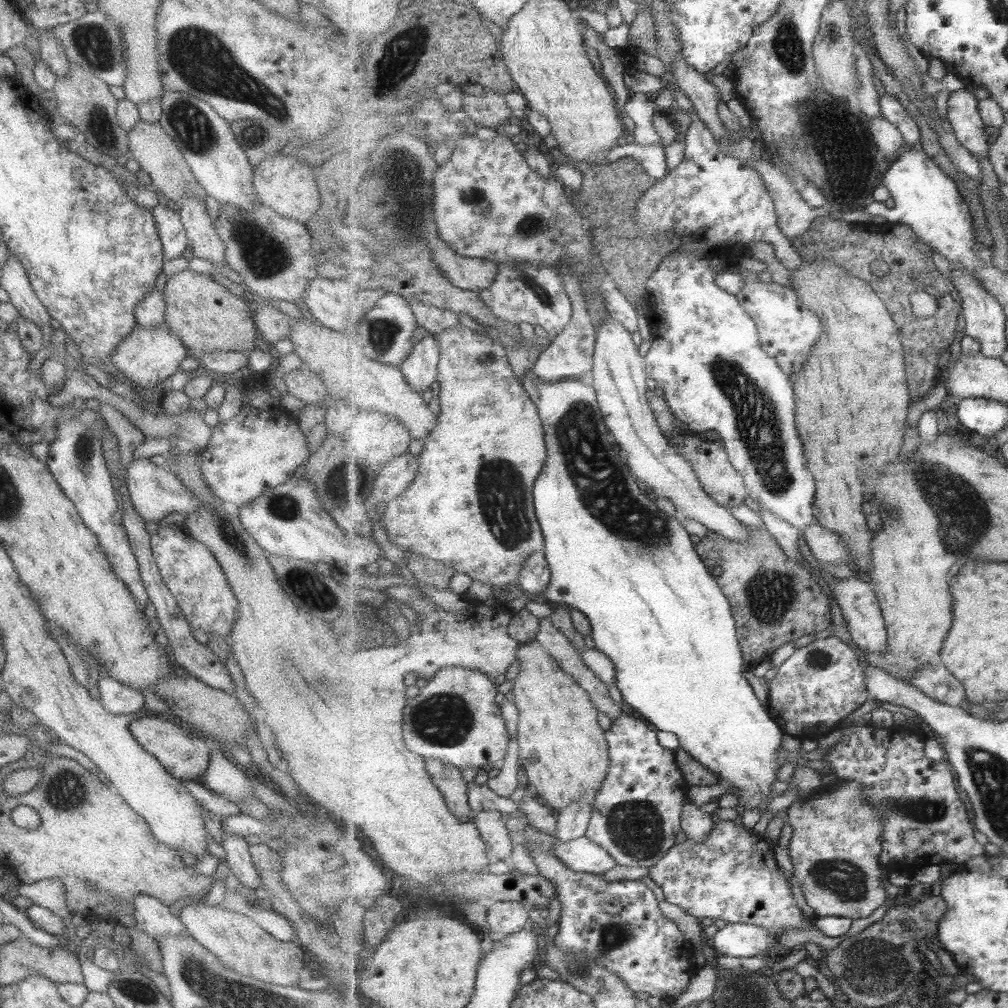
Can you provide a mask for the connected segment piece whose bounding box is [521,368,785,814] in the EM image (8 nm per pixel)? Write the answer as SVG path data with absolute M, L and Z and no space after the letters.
M534 368L528 370L521 379L524 386L531 393L532 399L539 406L545 431L547 432L548 460L538 482L536 482L535 499L537 514L543 525L544 534L547 540L547 559L553 572L552 586L550 592L546 592L543 600L552 605L570 606L587 614L593 624L595 646L605 653L615 664L617 671L616 685L621 689L624 701L633 709L645 716L659 731L672 732L680 737L681 746L695 756L702 765L721 777L721 782L726 785L732 784L740 795L741 810L756 810L764 814L768 810L770 814L770 802L774 796L774 784L778 782L779 755L784 746L784 727L772 716L770 708L764 707L762 700L754 692L754 684L744 676L747 668L747 660L744 656L743 645L739 638L739 628L735 617L735 610L723 585L707 566L707 561L699 554L690 532L686 526L676 518L675 515L664 514L656 500L647 496L645 489L637 476L629 466L629 460L621 460L620 454L614 449L617 443L616 437L608 428L607 418L604 416L602 406L599 404L597 388L581 382L579 379L564 379L554 384L536 376Z

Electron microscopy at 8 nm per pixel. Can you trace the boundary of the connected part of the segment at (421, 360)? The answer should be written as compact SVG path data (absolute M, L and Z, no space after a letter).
M430 333L419 343L416 343L416 350L406 359L402 367L404 375L417 392L423 397L425 392L439 382L439 366L442 358L442 345L437 335Z

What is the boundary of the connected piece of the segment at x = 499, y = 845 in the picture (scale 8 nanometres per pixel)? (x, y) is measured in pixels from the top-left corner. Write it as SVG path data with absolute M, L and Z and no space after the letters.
M484 812L475 815L475 820L483 838L487 841L489 848L497 855L497 858L509 860L515 850L513 833L506 826L506 816L498 812Z

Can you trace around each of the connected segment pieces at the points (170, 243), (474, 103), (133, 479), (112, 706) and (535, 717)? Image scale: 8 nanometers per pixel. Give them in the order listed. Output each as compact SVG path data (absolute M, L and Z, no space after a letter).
M158 203L152 211L163 246L163 256L166 259L182 257L190 240L176 207Z
M468 89L463 99L463 108L473 126L485 126L495 129L514 121L514 109L507 96L491 89L483 90L479 96L473 89Z
M150 457L132 459L127 467L126 479L132 508L136 509L138 515L146 522L152 520L160 522L172 512L192 514L198 512L200 508L200 499L194 497L194 493L188 491L186 485L182 484L176 475L170 473L166 466L157 466Z
M109 676L99 679L98 690L101 703L108 712L119 715L145 714L145 697L142 691L126 686Z
M536 638L523 643L518 648L518 659L522 661L522 672L514 681L514 701L520 707L519 744L521 745L521 765L529 775L528 781L535 785L540 799L549 804L557 813L579 801L587 801L595 807L602 784L608 779L612 769L611 745L607 731L600 726L600 709L596 707L591 692L552 656L548 648Z

